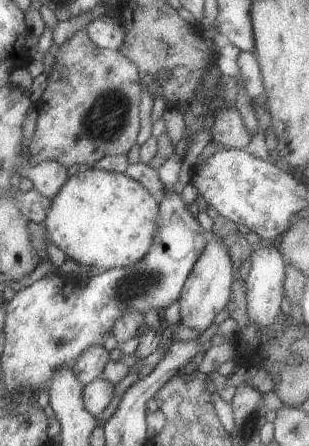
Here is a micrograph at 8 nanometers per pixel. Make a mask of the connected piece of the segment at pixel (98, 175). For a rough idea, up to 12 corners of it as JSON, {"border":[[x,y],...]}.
{"border":[[124,173],[68,177],[42,221],[84,268],[137,263],[156,200]]}

